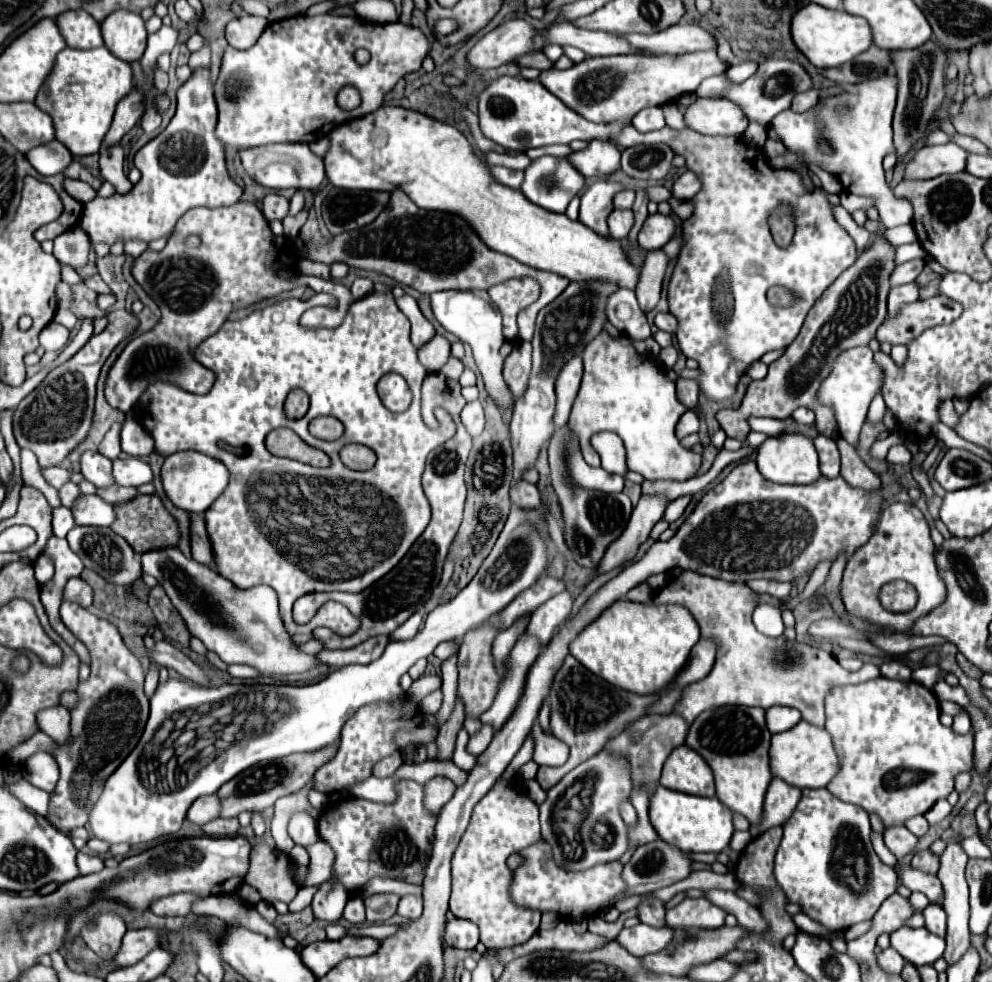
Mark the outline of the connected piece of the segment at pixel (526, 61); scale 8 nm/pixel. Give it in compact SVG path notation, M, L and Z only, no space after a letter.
M533 51L533 53L527 53L519 59L515 59L515 63L519 67L535 67L535 69L551 69L553 67L553 61L549 61L541 51Z

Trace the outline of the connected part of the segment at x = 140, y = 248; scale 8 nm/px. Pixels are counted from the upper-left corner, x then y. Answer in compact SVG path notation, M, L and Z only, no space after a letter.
M131 239L131 241L125 243L125 253L131 255L133 259L135 259L137 255L141 255L145 249L147 249L147 243L145 243L145 241L139 241L139 239Z

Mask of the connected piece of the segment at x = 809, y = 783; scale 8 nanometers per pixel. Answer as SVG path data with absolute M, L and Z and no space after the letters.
M799 721L797 727L771 737L769 763L771 763L771 773L775 777L779 777L785 783L795 785L799 789L825 787L839 769L839 759L837 759L833 741L829 739L829 733L807 721Z

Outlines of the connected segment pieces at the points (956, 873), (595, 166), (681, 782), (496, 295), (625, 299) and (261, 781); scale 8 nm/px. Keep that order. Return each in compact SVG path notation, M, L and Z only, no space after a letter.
M955 837L953 841L947 843L947 849L941 855L941 867L937 871L937 877L943 885L945 891L945 913L947 913L947 949L943 953L943 959L947 961L947 965L957 963L965 951L969 949L971 941L971 933L969 933L969 887L965 881L965 865L967 865L967 853L961 847L961 837Z
M589 141L589 147L569 155L569 161L587 177L613 175L619 169L619 149L613 143Z
M681 745L671 751L663 765L663 773L659 783L667 789L699 795L699 797L715 797L713 773L705 759L687 745Z
M519 277L519 279L507 279L503 283L497 283L489 289L489 297L501 311L503 321L503 335L507 341L517 341L517 313L531 305L541 293L541 287L531 277Z
M621 289L609 297L607 303L607 319L613 327L617 327L623 335L631 339L647 339L651 337L651 329L643 311L639 311L635 291Z
M329 745L319 751L311 751L311 753L293 753L289 757L261 761L241 771L241 775L233 777L229 783L225 783L225 787L221 787L221 791L217 791L217 795L221 797L221 807L223 807L221 817L237 817L243 811L265 811L279 797L285 797L289 793L303 789L311 781L315 771L323 767L327 761L331 761L335 753L337 753L337 745Z

